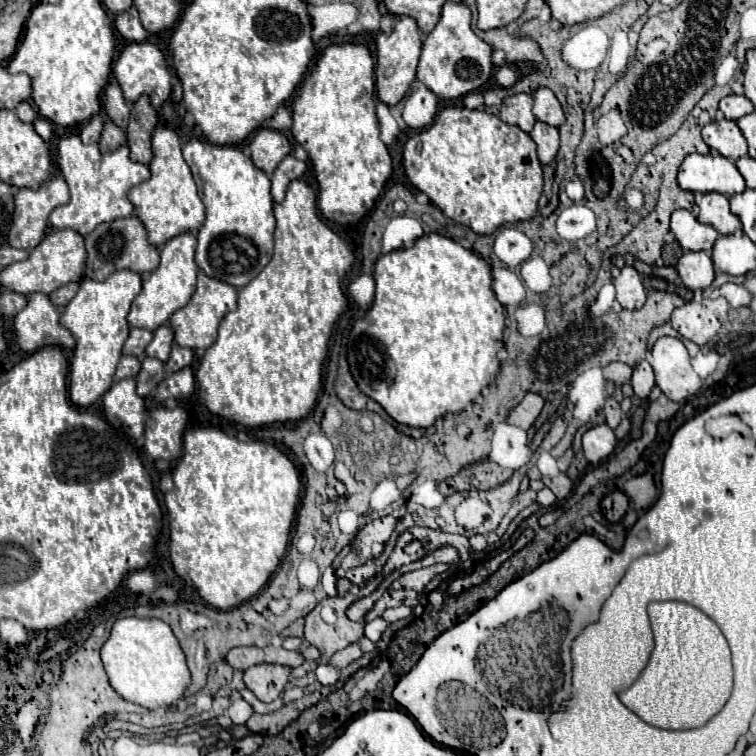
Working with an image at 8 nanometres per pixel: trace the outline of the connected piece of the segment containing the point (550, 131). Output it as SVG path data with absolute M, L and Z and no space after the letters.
M536 122L530 136L538 146L540 164L550 164L558 152L558 128L544 122Z

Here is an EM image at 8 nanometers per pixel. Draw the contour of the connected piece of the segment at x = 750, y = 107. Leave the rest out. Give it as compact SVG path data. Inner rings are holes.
M730 94L720 100L720 110L728 120L738 120L750 112L754 112L754 104L744 94Z

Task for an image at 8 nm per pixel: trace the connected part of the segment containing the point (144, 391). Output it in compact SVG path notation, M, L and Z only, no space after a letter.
M144 358L142 368L136 376L136 392L138 396L146 398L150 392L158 386L158 382L164 378L164 364L154 358Z

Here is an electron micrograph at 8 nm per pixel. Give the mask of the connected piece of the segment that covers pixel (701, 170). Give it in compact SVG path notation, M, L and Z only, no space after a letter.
M718 152L686 156L678 172L678 184L692 192L722 192L728 196L746 188L734 160Z

